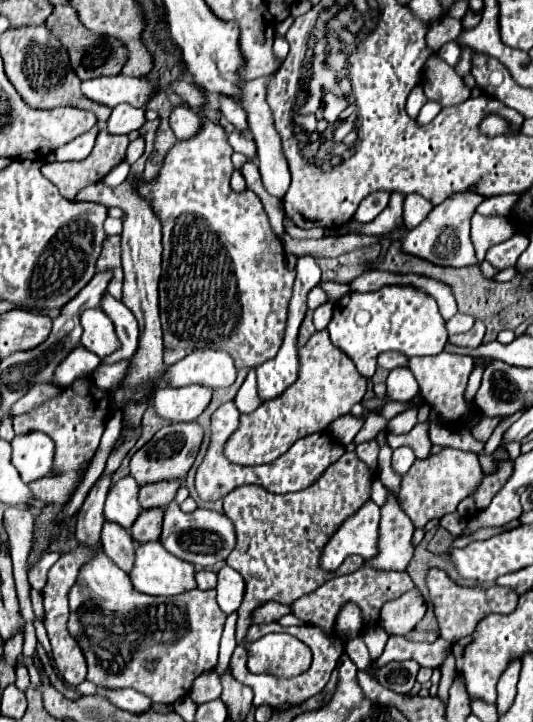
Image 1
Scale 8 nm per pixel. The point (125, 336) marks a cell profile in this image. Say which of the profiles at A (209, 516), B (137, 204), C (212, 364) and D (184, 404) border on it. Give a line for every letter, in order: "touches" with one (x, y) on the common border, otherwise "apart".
A: apart
B: touches (137, 323)
C: apart
D: apart

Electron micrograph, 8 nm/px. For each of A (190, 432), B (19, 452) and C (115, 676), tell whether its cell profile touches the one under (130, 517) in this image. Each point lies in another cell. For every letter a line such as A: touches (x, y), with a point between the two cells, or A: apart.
A: touches (135, 480)
B: apart
C: touches (105, 503)

